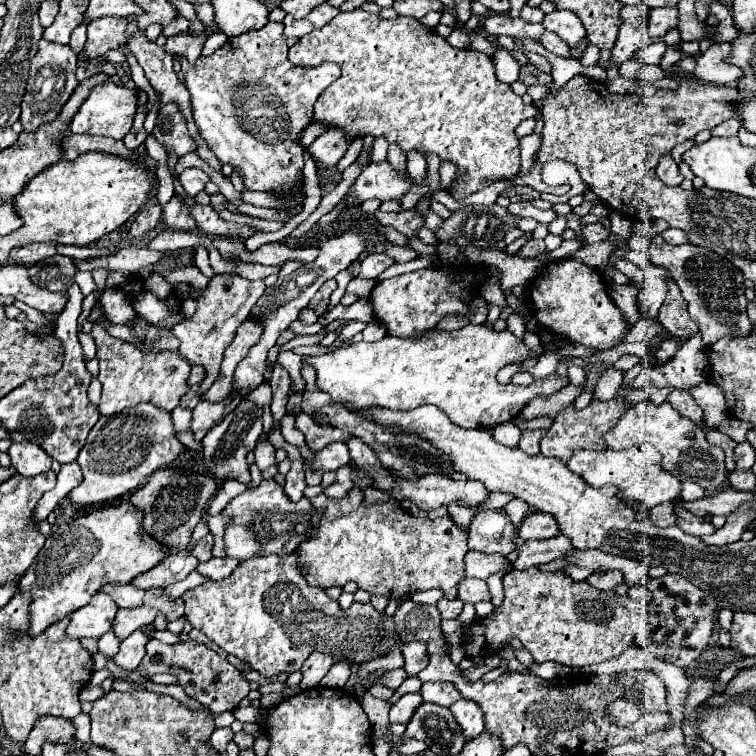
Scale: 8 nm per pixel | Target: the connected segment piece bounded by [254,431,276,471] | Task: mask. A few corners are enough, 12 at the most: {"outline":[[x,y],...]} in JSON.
{"outline":[[266,432],[254,449],[256,465],[264,471],[274,465],[274,447],[266,441]]}

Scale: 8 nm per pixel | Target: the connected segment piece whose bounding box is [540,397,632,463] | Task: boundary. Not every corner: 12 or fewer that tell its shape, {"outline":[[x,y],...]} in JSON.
{"outline":[[592,399],[564,407],[540,453],[568,463],[578,449],[606,449],[602,435],[630,401]]}

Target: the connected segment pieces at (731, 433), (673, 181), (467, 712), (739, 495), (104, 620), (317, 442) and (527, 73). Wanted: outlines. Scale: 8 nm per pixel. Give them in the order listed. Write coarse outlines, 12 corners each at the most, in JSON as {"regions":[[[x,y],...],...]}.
{"regions":[[[726,419],[718,429],[736,443],[746,441],[752,425]],[[670,153],[658,163],[658,177],[664,185],[680,185],[682,173]],[[458,699],[450,711],[462,725],[466,739],[484,731],[478,703]],[[726,489],[698,501],[680,499],[692,515],[730,515],[752,493]],[[106,593],[72,613],[70,637],[102,637],[118,605]],[[306,413],[296,415],[296,427],[304,433],[312,451],[324,449],[350,435],[320,427]],[[524,65],[518,81],[524,85],[548,85],[552,75],[536,65]]]}

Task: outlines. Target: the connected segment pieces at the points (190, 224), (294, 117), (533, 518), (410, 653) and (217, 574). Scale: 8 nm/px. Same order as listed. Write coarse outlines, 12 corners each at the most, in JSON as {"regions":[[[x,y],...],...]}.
{"regions":[[[172,197],[162,209],[168,227],[196,229],[188,209]],[[284,25],[182,63],[192,117],[252,191],[298,191],[302,131],[340,65]],[[534,511],[522,521],[518,535],[550,539],[558,535],[552,515]],[[420,641],[404,647],[404,671],[416,677],[430,661]],[[212,557],[196,567],[200,575],[220,581],[238,567],[232,557]]]}

